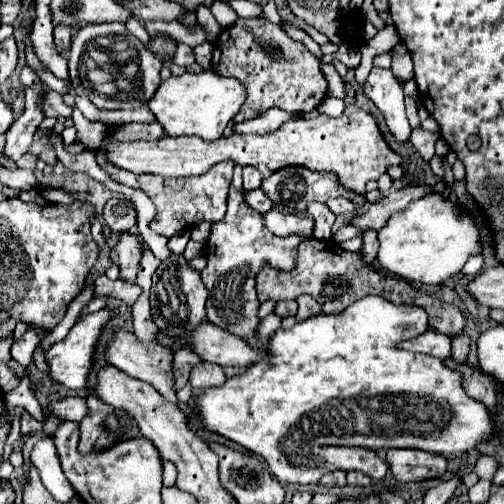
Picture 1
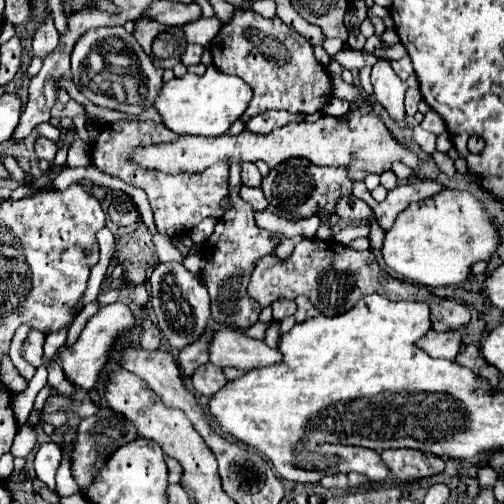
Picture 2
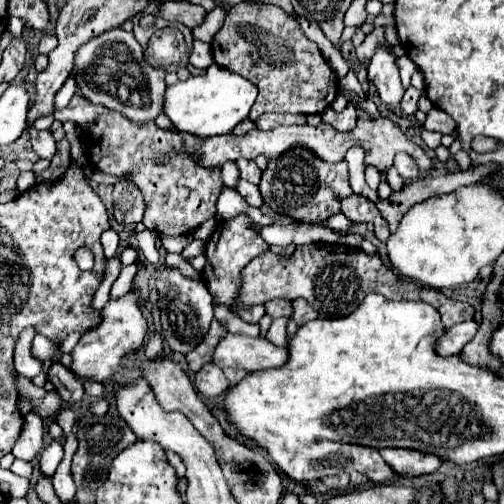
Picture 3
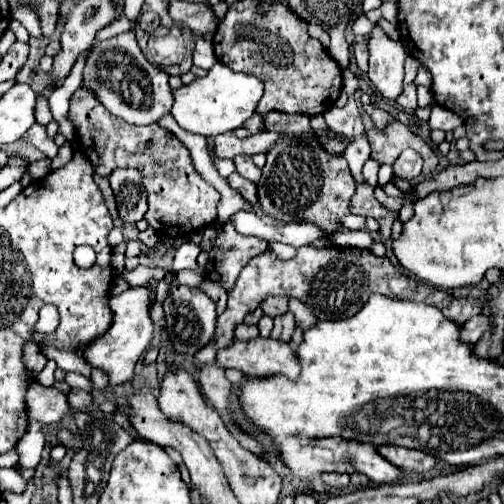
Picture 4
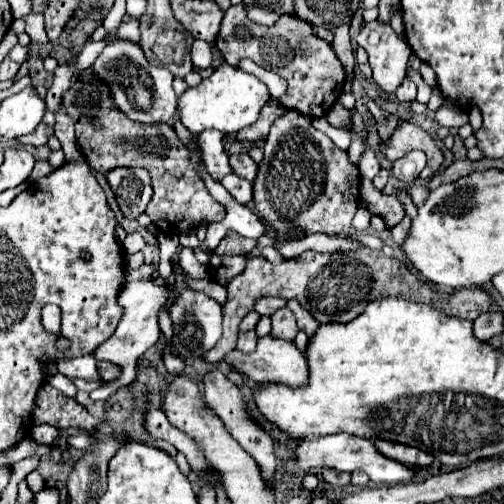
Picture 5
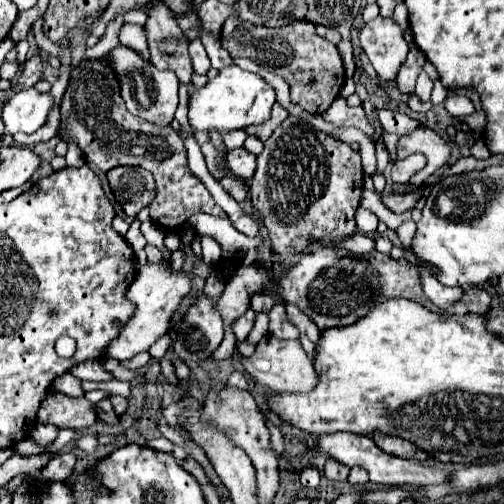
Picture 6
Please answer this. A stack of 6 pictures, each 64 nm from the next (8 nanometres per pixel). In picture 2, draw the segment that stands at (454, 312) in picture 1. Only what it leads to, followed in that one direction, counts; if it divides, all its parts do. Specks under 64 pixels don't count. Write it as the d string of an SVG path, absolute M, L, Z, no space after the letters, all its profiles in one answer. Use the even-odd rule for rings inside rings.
M302 240L300 244L296 244L292 256L284 262L276 260L276 256L264 256L262 260L258 260L248 286L248 294L256 298L260 306L270 306L278 298L294 300L296 296L304 294L324 316L338 316L342 312L348 312L358 302L358 298L372 292L386 296L388 300L424 300L430 306L434 330L438 332L458 330L470 322L470 310L464 304L434 296L424 286L414 286L410 282L394 278L378 266L370 250L356 252L336 240Z

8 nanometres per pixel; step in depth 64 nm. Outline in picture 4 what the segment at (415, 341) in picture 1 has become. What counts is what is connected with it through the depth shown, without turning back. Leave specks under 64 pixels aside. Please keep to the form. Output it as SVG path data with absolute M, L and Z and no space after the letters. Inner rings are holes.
M480 314L480 316L474 316L470 320L466 320L462 326L460 326L460 340L466 342L466 344L474 344L480 340L480 336L490 328L490 316L486 314Z

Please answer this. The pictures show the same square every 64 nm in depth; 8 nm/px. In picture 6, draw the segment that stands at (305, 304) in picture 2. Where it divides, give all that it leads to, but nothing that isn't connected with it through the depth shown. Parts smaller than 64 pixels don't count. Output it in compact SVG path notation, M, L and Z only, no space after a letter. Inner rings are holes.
M286 304L286 312L288 312L288 318L298 326L298 330L302 334L306 334L310 340L318 342L320 330L316 328L316 324L312 324L312 320L308 316L304 316L304 312L300 312L300 308L296 308L294 304Z

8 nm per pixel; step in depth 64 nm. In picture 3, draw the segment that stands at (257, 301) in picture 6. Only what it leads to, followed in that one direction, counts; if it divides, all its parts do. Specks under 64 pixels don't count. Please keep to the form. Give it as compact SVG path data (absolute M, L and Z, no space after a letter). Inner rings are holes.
M278 298L278 300L272 300L272 302L268 302L266 306L266 312L272 316L272 318L282 318L282 316L286 316L286 318L290 318L292 316L292 302L288 302L288 300L284 300L284 298Z

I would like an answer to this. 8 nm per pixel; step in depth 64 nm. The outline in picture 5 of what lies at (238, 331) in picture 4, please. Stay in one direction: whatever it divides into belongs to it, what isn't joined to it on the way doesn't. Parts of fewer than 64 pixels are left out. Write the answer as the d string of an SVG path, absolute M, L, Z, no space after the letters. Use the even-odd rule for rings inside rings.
M250 330L250 332L240 332L238 334L238 350L244 350L244 352L252 352L256 348L256 332Z

